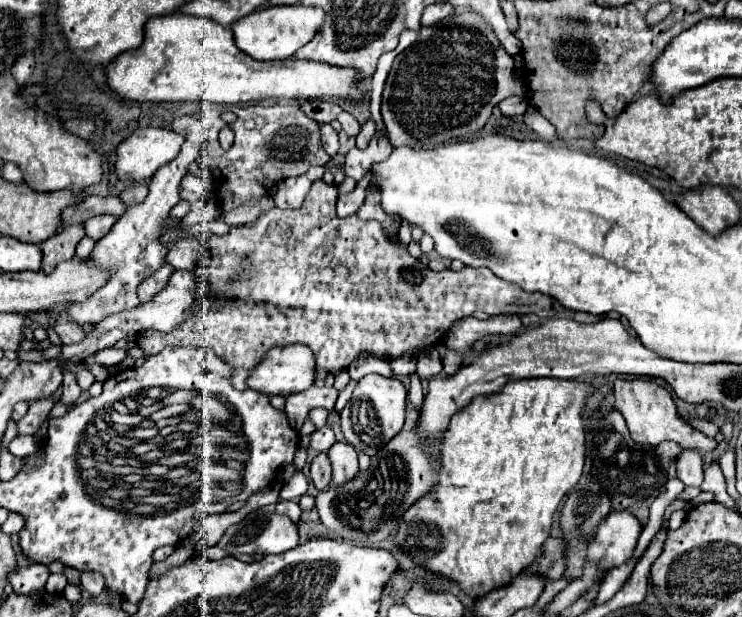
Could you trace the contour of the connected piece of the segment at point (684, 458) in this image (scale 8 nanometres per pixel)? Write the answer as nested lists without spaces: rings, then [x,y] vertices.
[[[682,450],[676,458],[676,472],[686,486],[702,486],[704,470],[700,454],[696,450]]]

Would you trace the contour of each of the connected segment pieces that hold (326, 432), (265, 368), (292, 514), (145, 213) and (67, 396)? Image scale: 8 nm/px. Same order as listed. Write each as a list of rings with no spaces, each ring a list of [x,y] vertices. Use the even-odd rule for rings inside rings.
[[[330,426],[318,428],[310,440],[310,448],[314,448],[316,452],[328,452],[334,444],[336,444],[336,438],[334,438],[334,432],[330,430]]]
[[[292,344],[292,346],[284,346],[284,348],[272,348],[264,360],[250,372],[248,378],[248,386],[256,392],[262,394],[280,394],[280,396],[290,396],[302,390],[308,390],[310,386],[314,386],[316,380],[316,358],[312,354],[312,350],[304,344]]]
[[[280,500],[280,502],[276,504],[276,512],[278,512],[278,514],[288,516],[292,522],[298,522],[298,520],[300,520],[300,508],[298,508],[298,504],[296,504],[296,502]]]
[[[182,116],[176,118],[172,122],[172,130],[182,134],[186,138],[180,156],[176,156],[172,162],[168,162],[168,166],[162,166],[158,170],[156,176],[152,176],[150,180],[150,194],[146,196],[144,204],[140,206],[132,206],[126,210],[124,216],[118,218],[118,222],[114,224],[114,228],[110,230],[108,236],[100,238],[92,250],[92,254],[86,258],[88,262],[92,262],[92,266],[106,270],[110,276],[104,282],[104,286],[100,286],[92,296],[88,296],[84,302],[70,302],[66,304],[64,312],[68,314],[68,318],[78,324],[100,324],[106,316],[110,314],[118,314],[124,310],[134,310],[140,306],[136,288],[140,282],[144,282],[148,278],[148,274],[154,274],[158,268],[164,266],[166,262],[166,246],[160,242],[160,236],[166,228],[166,220],[170,216],[170,210],[182,200],[180,198],[180,182],[182,178],[188,174],[188,166],[198,160],[200,152],[202,152],[202,144],[208,138],[208,128],[204,126],[202,118],[196,116]]]
[[[64,374],[64,382],[62,382],[62,398],[60,398],[60,402],[62,404],[74,404],[76,400],[78,400],[78,396],[80,396],[80,386],[76,384],[76,380],[74,380],[74,376],[72,374]]]

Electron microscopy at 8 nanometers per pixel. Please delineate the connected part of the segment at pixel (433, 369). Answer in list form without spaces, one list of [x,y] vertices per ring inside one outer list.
[[[420,354],[418,356],[418,366],[416,366],[416,374],[420,376],[420,380],[430,380],[432,376],[442,372],[442,360],[438,354]]]

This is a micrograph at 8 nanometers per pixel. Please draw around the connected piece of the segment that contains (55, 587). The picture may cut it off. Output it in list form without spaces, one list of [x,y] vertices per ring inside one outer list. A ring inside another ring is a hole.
[[[50,574],[48,582],[46,582],[46,590],[50,594],[62,594],[62,590],[68,586],[68,580],[64,574]]]

